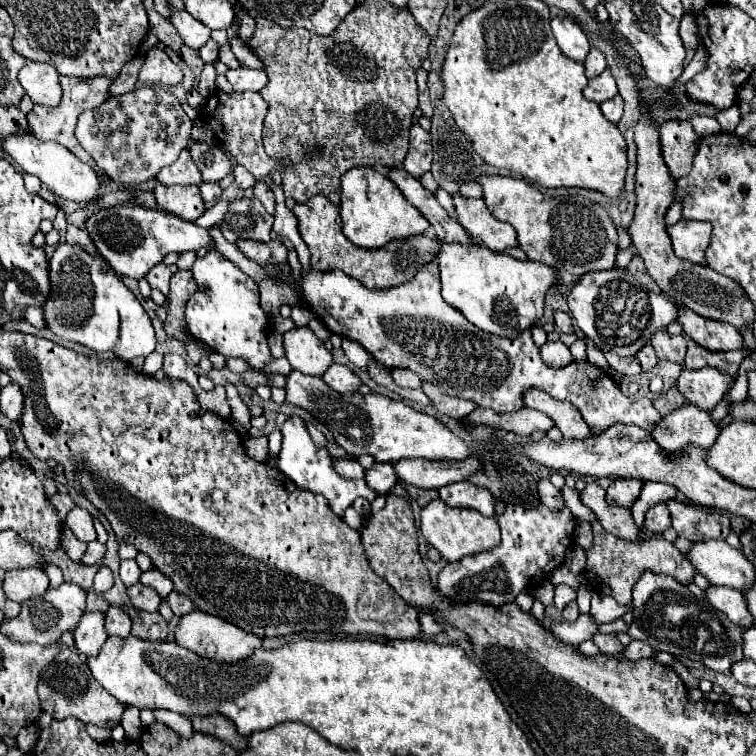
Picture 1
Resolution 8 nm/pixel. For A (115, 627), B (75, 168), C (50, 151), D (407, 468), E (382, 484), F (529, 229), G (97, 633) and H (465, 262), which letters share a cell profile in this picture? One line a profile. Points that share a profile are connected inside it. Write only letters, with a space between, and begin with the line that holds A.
A
B C
D
E
F
G
H

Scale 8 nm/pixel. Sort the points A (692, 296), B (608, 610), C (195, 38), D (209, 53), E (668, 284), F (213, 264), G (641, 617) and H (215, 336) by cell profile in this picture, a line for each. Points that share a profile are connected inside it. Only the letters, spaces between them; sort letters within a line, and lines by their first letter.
A E
B
C
D
F H
G

